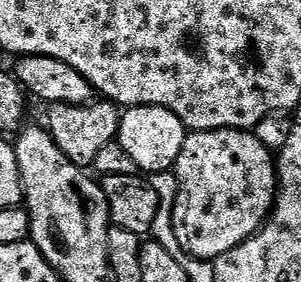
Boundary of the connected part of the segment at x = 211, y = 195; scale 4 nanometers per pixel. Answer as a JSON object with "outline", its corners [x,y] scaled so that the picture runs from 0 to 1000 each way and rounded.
{"outline":[[[648,461],[621,472],[575,613],[591,638],[605,787],[578,787],[588,830],[641,915],[708,922],[844,840],[897,770],[924,681],[914,550],[827,461]]]}

